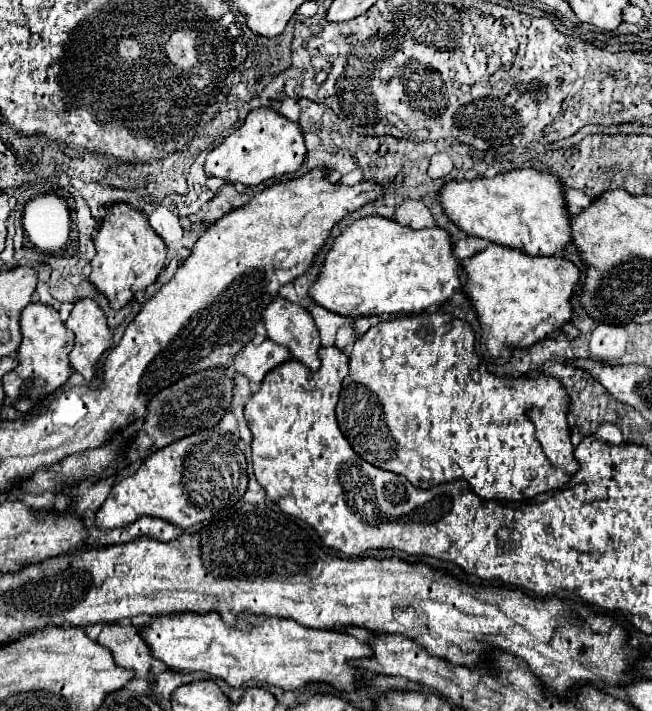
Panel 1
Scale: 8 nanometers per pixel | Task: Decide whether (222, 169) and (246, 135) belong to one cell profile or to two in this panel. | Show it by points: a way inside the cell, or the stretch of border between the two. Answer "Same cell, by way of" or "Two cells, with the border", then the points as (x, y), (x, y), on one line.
Same cell, by way of (237, 148)

